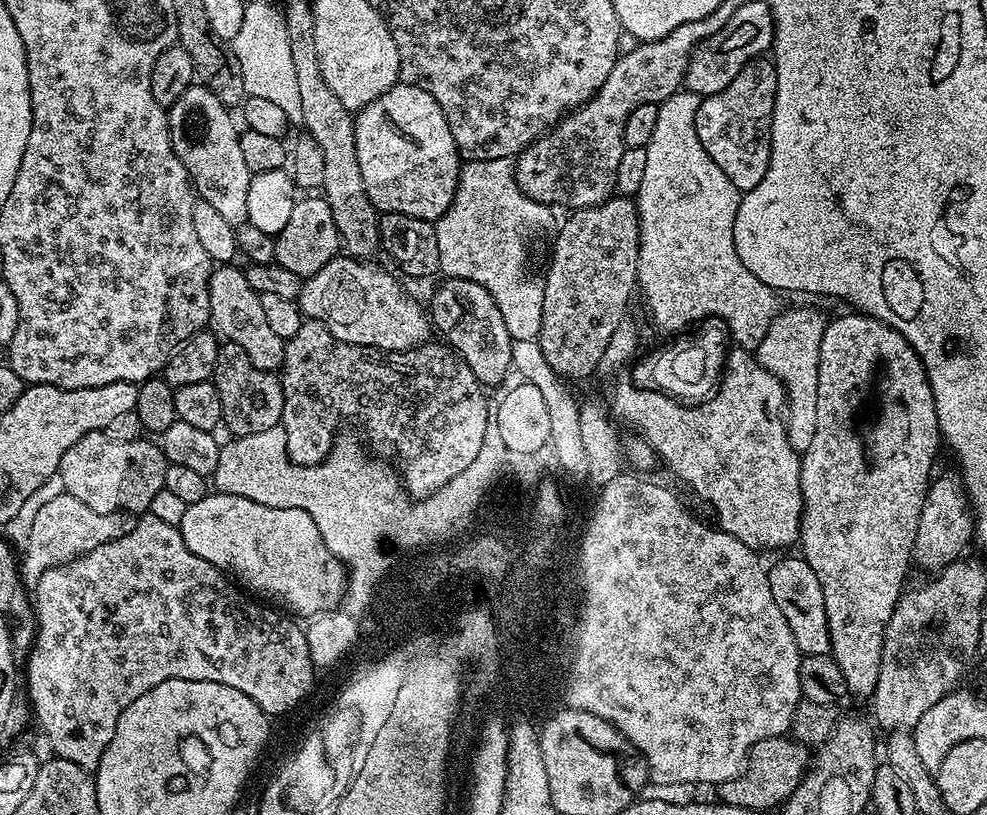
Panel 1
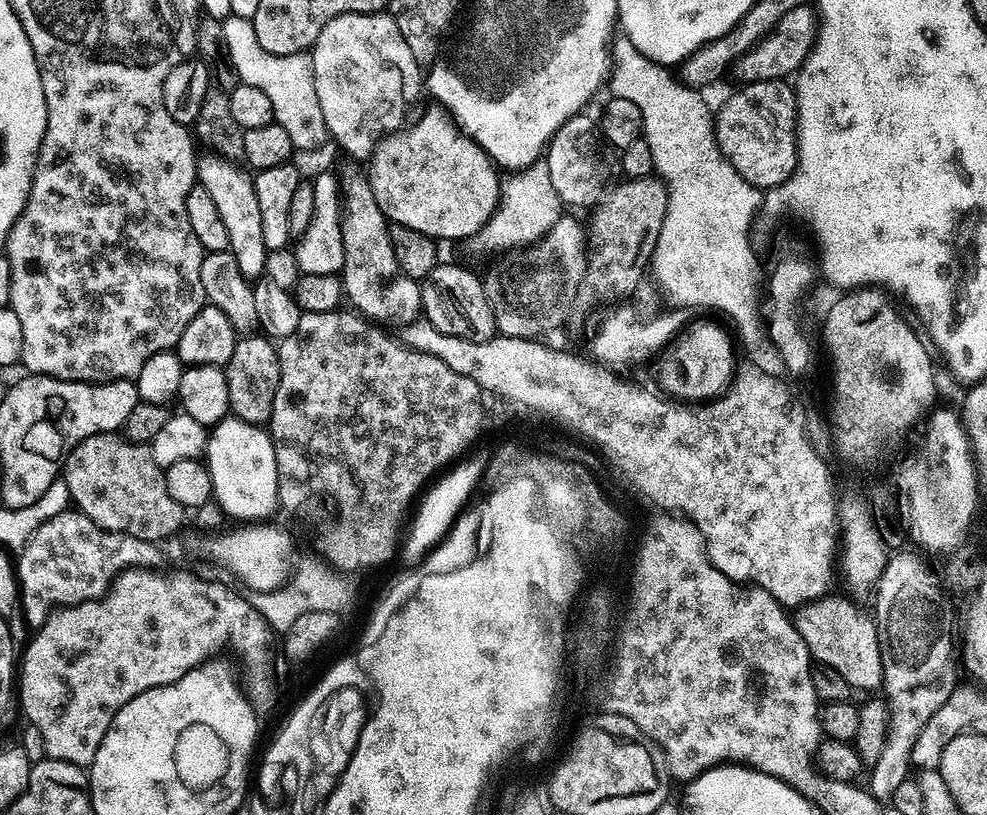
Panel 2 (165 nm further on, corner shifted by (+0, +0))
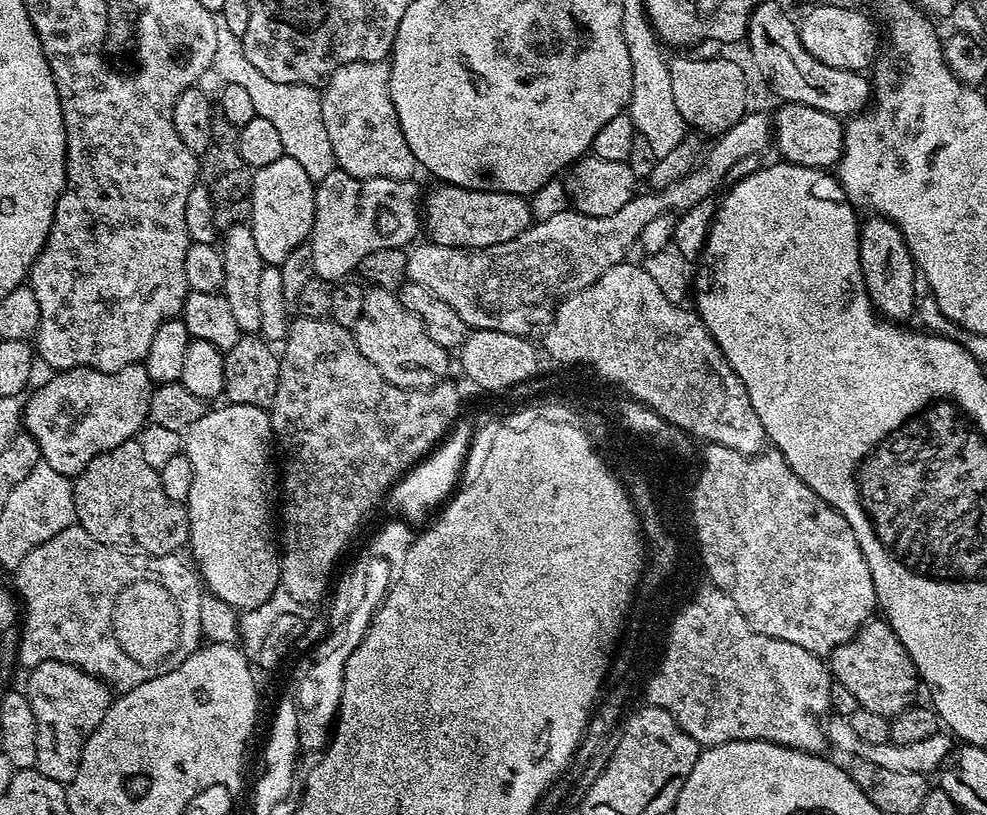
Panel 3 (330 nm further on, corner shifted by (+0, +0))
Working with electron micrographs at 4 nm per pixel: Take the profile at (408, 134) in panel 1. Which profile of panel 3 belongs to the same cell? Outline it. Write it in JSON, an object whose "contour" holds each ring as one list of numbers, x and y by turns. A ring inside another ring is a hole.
{"contour":[[443,182,422,200,422,228,427,239,438,246,485,248,518,238,533,224,531,203,512,192,473,192]]}

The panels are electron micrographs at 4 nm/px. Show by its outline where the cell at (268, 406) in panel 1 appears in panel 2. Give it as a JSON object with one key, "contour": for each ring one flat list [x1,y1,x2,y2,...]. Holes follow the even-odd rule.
{"contour":[[244,334,237,339,230,362,223,365,226,391,230,394,229,413,235,419,251,424,267,425,274,410,274,394,278,394,280,353,277,345,263,334]]}

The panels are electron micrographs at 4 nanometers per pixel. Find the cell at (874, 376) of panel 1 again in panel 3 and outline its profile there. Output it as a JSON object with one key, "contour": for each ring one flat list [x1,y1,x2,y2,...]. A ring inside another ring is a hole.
{"contour":[[869,215,860,226,860,261,862,262,862,274,866,282,866,290,872,299,872,307,884,317,893,322,904,322,904,319,912,312,916,304,916,280,918,284,918,269,912,260,910,250,906,246,903,234,898,230,894,222,887,220,885,216]]}

